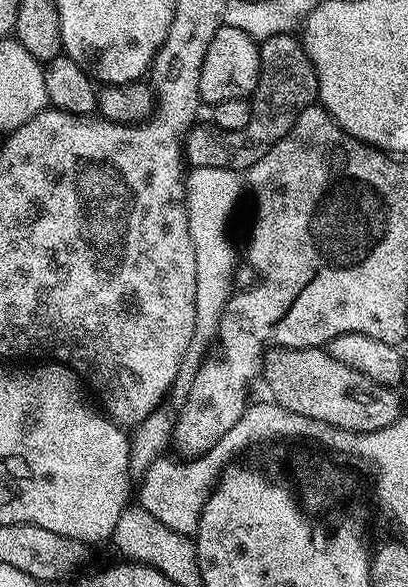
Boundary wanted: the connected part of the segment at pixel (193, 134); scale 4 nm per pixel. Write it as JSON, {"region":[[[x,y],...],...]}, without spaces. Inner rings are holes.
{"region":[[[284,33],[260,42],[261,74],[251,98],[251,123],[243,127],[243,131],[223,131],[212,123],[194,124],[193,128],[183,138],[183,157],[194,169],[215,167],[216,169],[231,169],[247,171],[291,127],[295,127],[295,119],[308,105],[318,100],[317,76],[315,67],[307,55],[305,46],[296,36]]]}

